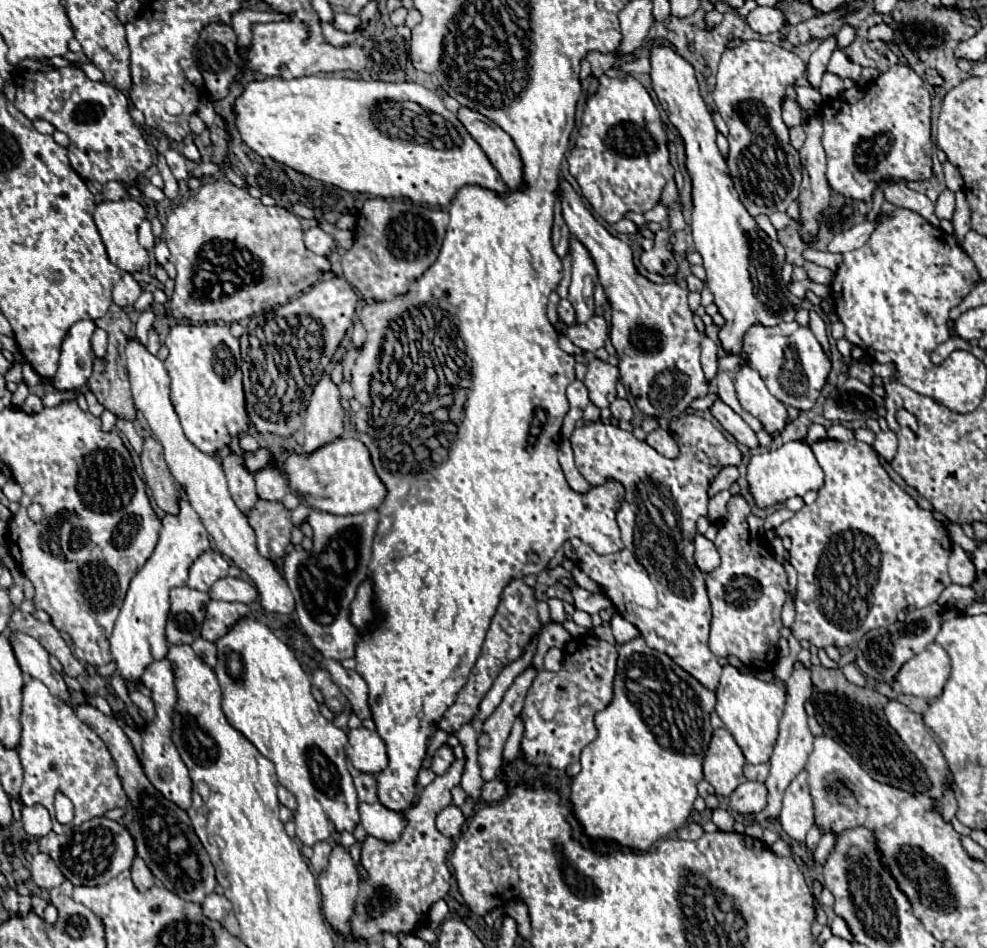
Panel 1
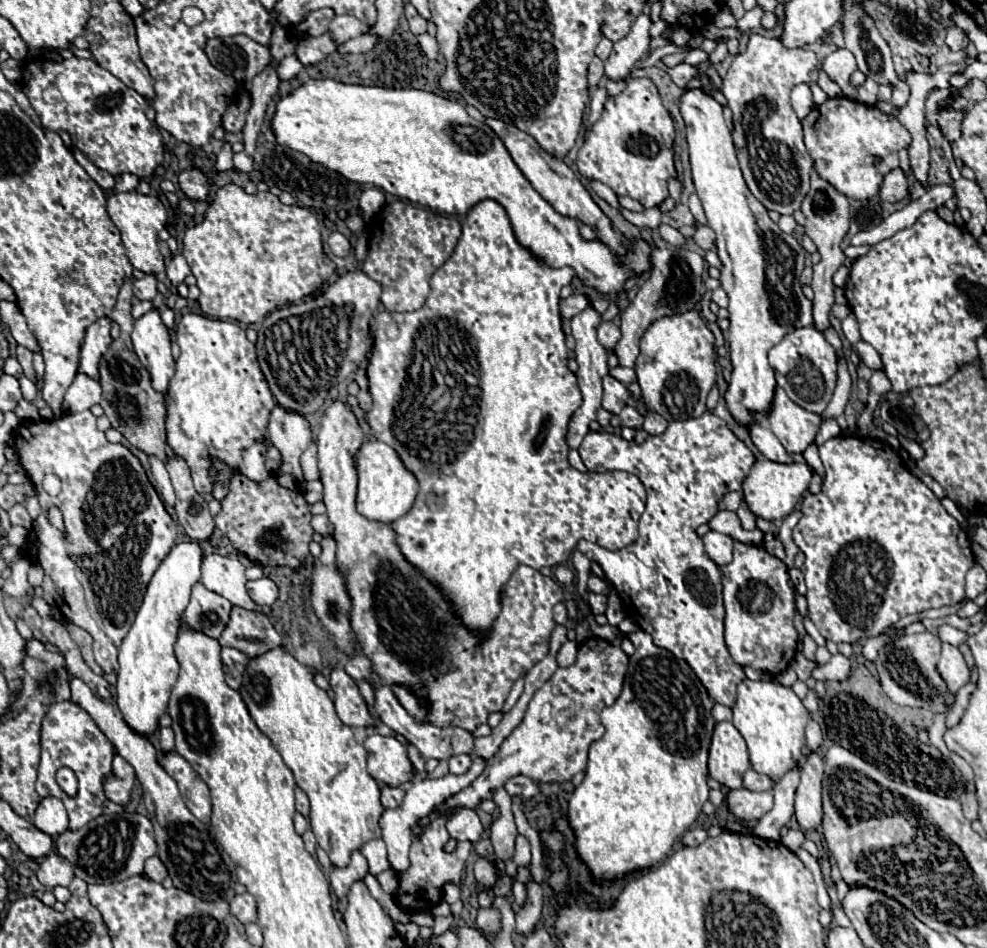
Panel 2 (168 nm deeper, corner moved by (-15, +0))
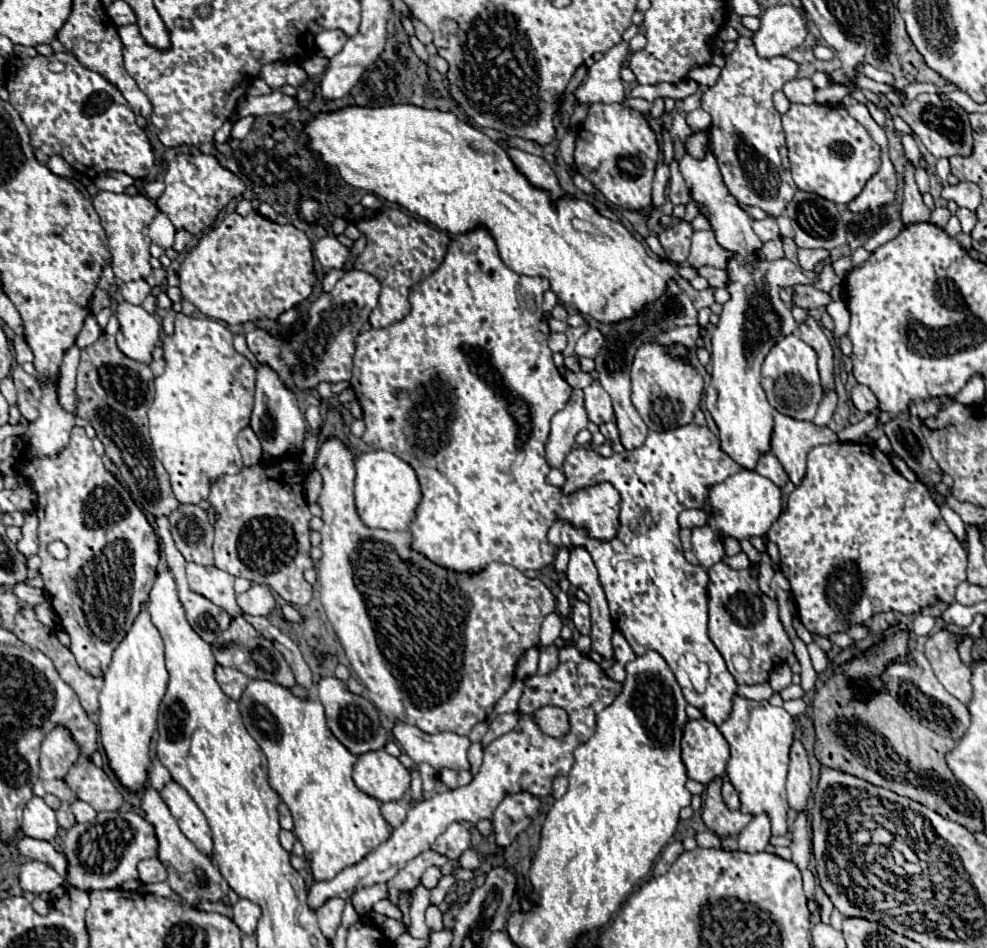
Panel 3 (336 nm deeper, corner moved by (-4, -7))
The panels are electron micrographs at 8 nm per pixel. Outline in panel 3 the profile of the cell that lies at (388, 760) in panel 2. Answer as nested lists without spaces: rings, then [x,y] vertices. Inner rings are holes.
[[[372,750],[358,756],[354,782],[362,792],[380,802],[402,800],[410,788],[410,772],[386,750]]]

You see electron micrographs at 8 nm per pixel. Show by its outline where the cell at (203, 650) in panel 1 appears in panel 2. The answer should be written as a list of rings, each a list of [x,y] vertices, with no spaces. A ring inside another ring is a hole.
[[[225,647],[221,651],[221,657],[223,657],[225,673],[227,673],[227,685],[233,689],[239,689],[245,667],[249,665],[249,657],[237,649],[231,649],[231,647]]]

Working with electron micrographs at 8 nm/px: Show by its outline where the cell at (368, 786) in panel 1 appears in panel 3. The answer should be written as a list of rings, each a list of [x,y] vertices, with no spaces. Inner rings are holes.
[[[384,802],[384,804],[380,804],[380,812],[392,828],[400,826],[406,818],[406,806],[402,802]]]

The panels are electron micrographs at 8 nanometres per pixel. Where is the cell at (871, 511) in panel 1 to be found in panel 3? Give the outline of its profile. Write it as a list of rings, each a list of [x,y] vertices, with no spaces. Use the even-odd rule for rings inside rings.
[[[836,442],[836,444],[824,444],[824,446],[816,446],[808,452],[808,472],[802,480],[802,484],[790,494],[788,502],[786,502],[786,510],[782,512],[782,516],[772,524],[770,532],[768,532],[768,540],[776,542],[780,548],[780,570],[782,574],[788,578],[790,586],[792,586],[792,596],[798,608],[798,618],[804,624],[804,628],[810,634],[818,634],[818,636],[830,636],[834,632],[846,632],[850,626],[856,624],[864,624],[866,620],[870,620],[872,616],[880,614],[880,612],[900,612],[900,614],[916,614],[922,608],[934,606],[938,602],[946,602],[946,604],[954,604],[954,590],[960,582],[966,580],[966,550],[964,546],[956,540],[956,536],[950,532],[950,528],[946,526],[944,518],[940,516],[940,508],[934,502],[932,494],[928,492],[928,488],[920,482],[908,482],[892,464],[892,460],[878,450],[876,444],[852,444],[852,442]]]

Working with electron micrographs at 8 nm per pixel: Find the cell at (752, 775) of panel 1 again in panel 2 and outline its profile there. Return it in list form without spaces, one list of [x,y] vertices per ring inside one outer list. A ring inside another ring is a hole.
[[[747,769],[743,773],[741,787],[749,789],[749,791],[769,791],[769,789],[773,789],[773,781],[767,775],[761,775],[761,773],[755,773],[753,769]]]

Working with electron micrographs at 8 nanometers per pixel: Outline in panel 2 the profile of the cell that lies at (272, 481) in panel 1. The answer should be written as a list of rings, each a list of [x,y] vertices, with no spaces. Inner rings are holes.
[[[277,403],[269,417],[267,439],[281,451],[283,457],[283,465],[277,471],[279,485],[287,489],[299,489],[303,485],[299,457],[313,441],[307,417]]]

